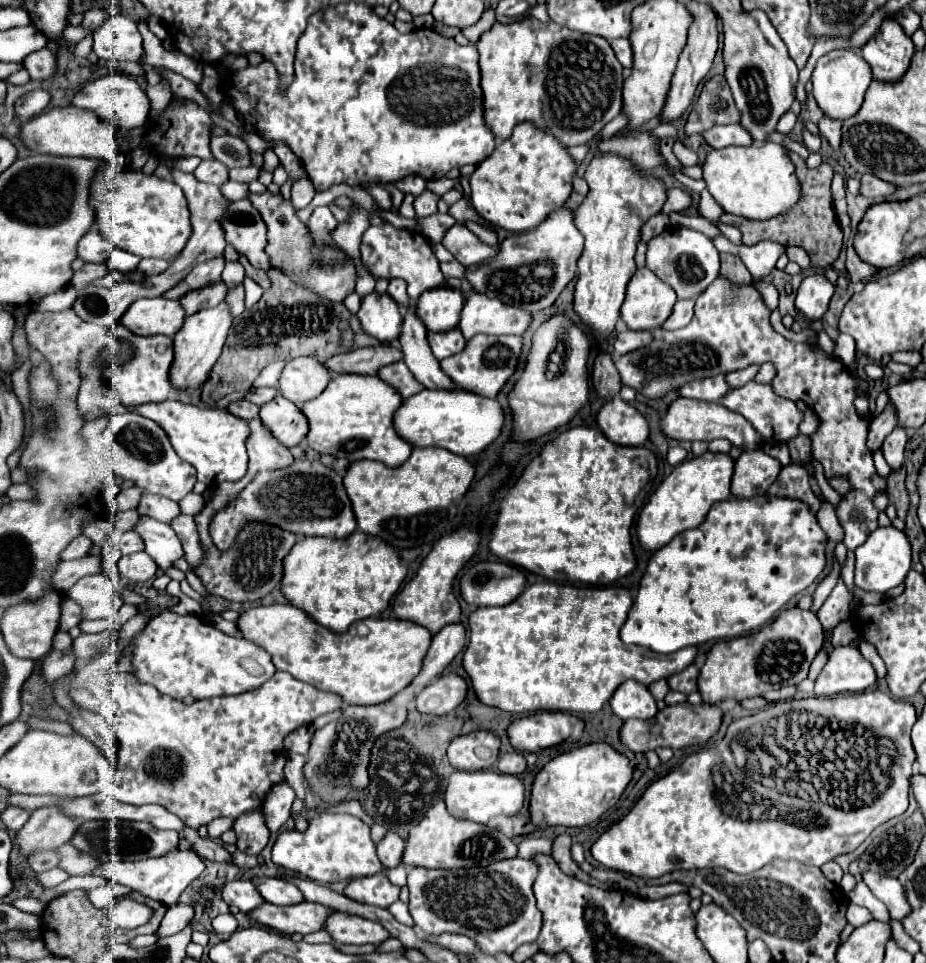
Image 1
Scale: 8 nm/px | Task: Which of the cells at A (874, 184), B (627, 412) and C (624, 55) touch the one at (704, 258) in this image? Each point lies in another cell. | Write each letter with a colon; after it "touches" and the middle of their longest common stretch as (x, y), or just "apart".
A: apart
B: apart
C: apart

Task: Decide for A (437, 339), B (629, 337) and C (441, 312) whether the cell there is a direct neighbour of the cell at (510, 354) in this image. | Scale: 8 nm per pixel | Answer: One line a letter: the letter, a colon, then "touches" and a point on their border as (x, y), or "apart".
A: touches (455, 354)
B: apart
C: apart

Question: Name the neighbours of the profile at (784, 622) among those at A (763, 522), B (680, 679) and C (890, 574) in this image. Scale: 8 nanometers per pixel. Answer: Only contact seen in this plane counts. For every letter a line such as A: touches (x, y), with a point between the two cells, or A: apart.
A: touches (751, 632)
B: touches (697, 678)
C: apart

